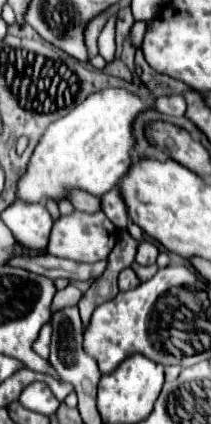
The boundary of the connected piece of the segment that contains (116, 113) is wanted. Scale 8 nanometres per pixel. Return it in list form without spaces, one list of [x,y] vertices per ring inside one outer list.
[[[108,87],[88,95],[88,99],[76,105],[66,117],[48,125],[32,153],[28,171],[20,177],[18,199],[42,203],[46,197],[54,201],[66,197],[68,189],[84,189],[92,195],[102,195],[116,187],[132,165],[132,149],[136,145],[134,121],[148,109],[182,117],[186,113],[186,101],[182,95],[144,101],[140,95],[122,87]]]

